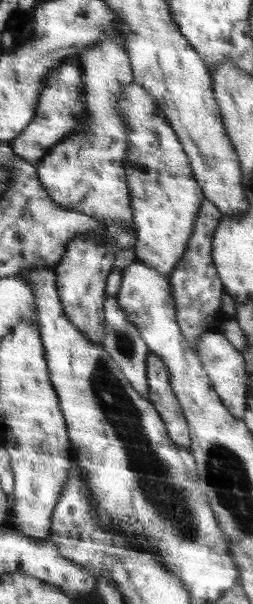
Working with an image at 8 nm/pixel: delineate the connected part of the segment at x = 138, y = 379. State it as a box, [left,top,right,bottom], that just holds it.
[103,296,153,399]

